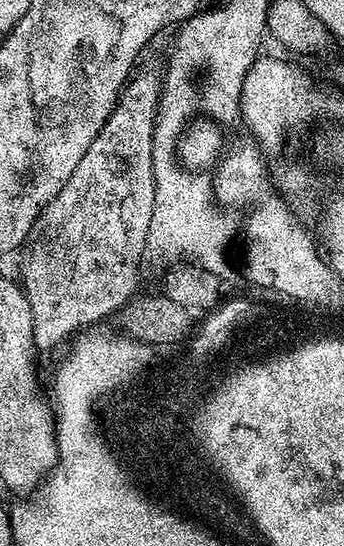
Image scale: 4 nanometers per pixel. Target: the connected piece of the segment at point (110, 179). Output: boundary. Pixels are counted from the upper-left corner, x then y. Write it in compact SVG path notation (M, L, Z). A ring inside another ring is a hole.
M148 71L145 77L137 77L137 81L129 85L129 93L121 97L121 109L113 113L113 121L109 121L109 129L101 133L101 141L89 149L89 157L81 161L81 169L73 173L69 189L55 195L37 216L27 245L29 258L21 269L20 280L33 316L33 340L42 350L59 344L64 337L65 340L72 338L76 325L100 317L121 302L121 295L139 286L137 268L141 257L146 256L147 231L155 207L153 150L149 147L153 101L157 101L157 77Z

